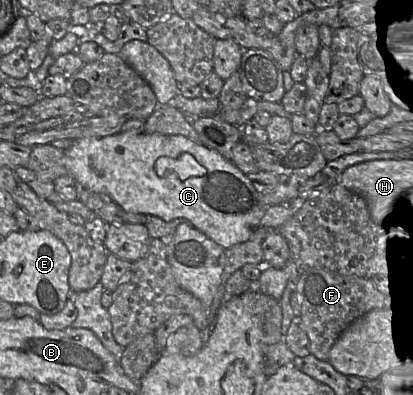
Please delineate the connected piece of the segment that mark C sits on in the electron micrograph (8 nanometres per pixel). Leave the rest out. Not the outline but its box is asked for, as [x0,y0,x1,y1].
[64,132,269,249]

